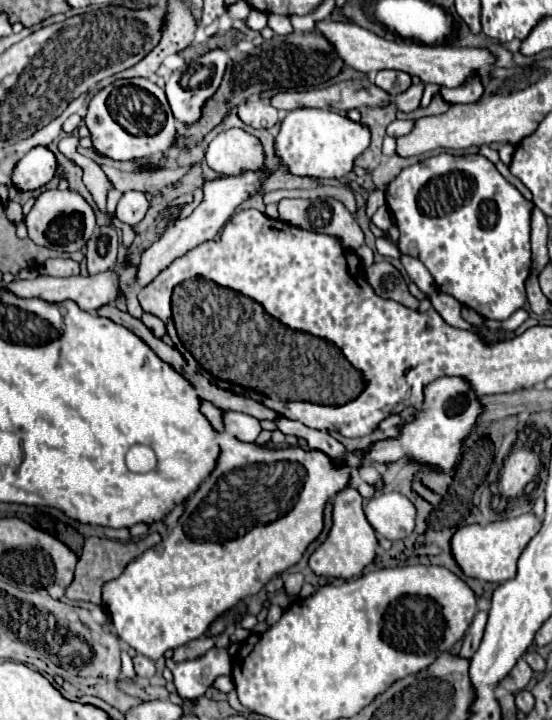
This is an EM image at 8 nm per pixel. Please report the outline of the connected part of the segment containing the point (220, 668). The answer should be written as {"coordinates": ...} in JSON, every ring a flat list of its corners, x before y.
{"coordinates":[[212,648,198,660,188,662,168,662,168,668,174,674,174,686,182,698,200,698,212,686,214,678,230,674,230,656,228,648]]}

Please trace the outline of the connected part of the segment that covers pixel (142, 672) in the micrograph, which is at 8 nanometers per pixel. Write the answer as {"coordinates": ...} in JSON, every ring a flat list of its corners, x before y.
{"coordinates":[[138,654,136,658,134,658,134,670,136,670,136,674,138,676,142,676,142,678,152,678,154,676,154,662,152,660,148,660,146,656,142,656,142,654]]}

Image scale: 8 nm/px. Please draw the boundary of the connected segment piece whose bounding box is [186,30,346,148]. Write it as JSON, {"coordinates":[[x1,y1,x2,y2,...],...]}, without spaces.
{"coordinates":[[310,30,302,34,288,34,288,36,272,36,262,46,254,48,248,54,238,54,230,66,226,68,226,74,222,78,222,84,218,92,206,102,202,118,188,126,186,130,186,148,192,148,198,140,204,138,206,132,210,132,216,124,220,124,226,110,240,104,246,96,256,96,268,90,306,90,322,86,322,82,332,80,344,70,344,60,332,52,332,44,320,36,320,32]]}

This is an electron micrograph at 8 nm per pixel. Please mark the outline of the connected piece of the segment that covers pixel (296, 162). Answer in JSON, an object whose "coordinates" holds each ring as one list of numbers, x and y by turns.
{"coordinates":[[296,108,280,122,280,134,276,136,276,152,298,176,314,178,338,178,342,180,354,168,354,160,370,146,370,128,362,122,350,120,346,114,326,108]]}

